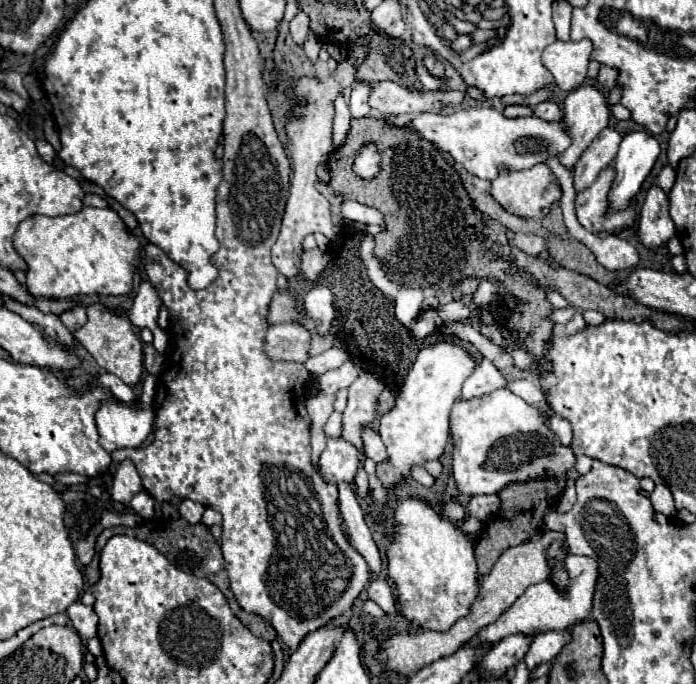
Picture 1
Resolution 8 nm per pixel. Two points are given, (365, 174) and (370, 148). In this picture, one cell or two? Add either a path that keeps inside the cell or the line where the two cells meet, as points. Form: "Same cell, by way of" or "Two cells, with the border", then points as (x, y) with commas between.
Same cell, by way of (366, 161)

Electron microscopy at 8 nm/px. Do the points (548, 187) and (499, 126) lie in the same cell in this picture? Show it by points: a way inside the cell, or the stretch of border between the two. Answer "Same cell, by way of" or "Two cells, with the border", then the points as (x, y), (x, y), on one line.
Two cells, with the border (491, 181), (499, 176), (499, 171), (502, 168), (525, 170), (536, 166), (536, 164), (546, 163)

